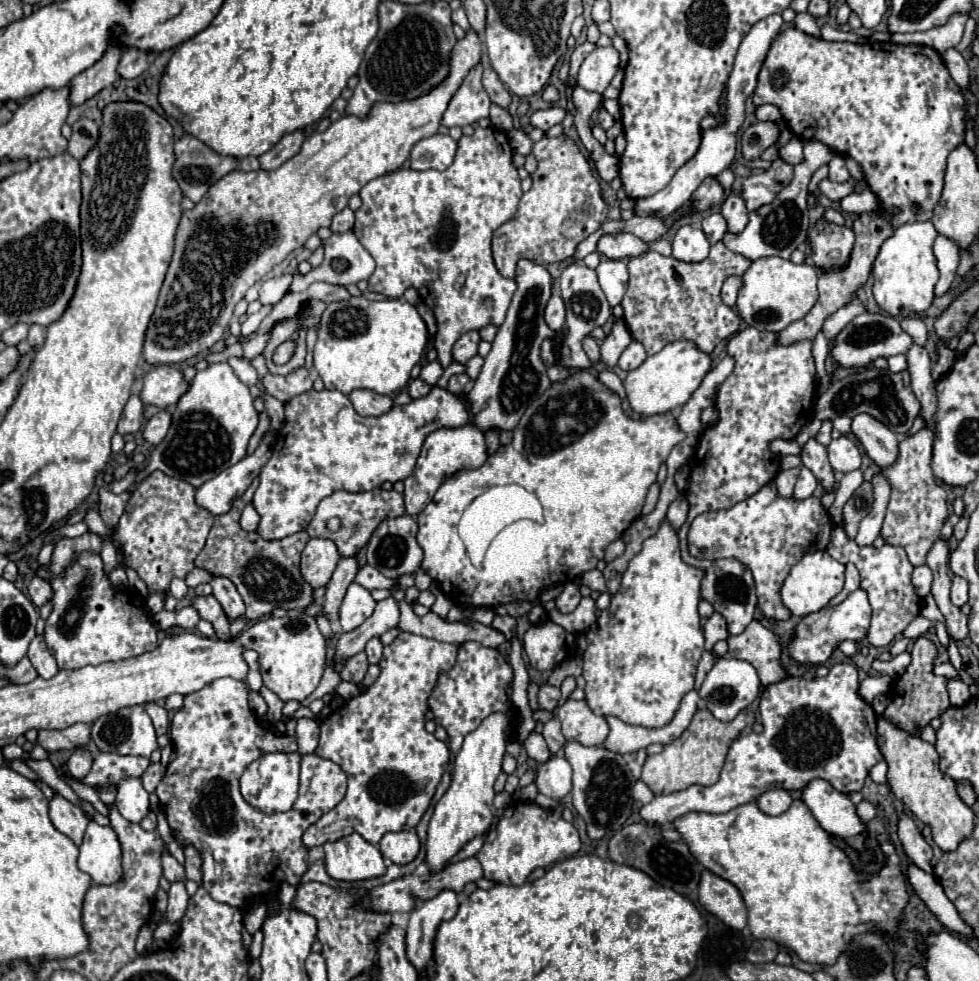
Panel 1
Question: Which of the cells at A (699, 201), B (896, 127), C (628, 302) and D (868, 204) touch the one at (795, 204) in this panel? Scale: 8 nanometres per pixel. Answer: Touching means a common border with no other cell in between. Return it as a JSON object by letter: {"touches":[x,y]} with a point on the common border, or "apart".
{"A":"apart","B":{"touches":[822,142]},"C":{"touches":[734,251]},"D":"apart"}

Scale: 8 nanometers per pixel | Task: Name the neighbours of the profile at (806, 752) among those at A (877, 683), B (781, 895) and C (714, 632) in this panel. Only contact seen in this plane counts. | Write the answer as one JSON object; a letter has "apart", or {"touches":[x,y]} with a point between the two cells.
{"A":{"touches":[860,695]},"B":{"touches":[712,812]},"C":"apart"}

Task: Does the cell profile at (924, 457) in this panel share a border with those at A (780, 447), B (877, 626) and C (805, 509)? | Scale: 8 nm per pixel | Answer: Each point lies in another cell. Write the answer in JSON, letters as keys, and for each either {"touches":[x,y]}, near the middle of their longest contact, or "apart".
{"A":"apart","B":{"touches":[904,552]},"C":"apart"}

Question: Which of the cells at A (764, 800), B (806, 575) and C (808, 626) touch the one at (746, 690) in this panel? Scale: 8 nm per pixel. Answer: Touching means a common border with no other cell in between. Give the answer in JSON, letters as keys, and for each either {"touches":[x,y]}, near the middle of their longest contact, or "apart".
{"A":"apart","B":"apart","C":"apart"}

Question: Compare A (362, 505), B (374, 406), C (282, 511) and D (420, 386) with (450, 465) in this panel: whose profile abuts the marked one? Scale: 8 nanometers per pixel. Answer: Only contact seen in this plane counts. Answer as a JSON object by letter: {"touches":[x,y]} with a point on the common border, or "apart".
{"A":{"touches":[403,503]},"B":"apart","C":{"touches":[424,441]},"D":"apart"}

